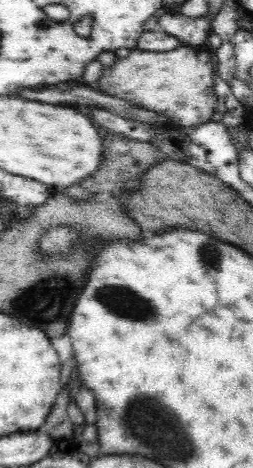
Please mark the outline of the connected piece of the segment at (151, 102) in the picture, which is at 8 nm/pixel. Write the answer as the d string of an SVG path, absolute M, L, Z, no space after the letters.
M180 46L172 51L159 53L134 49L126 59L119 59L114 66L105 68L99 79L101 87L98 91L128 101L156 115L162 115L176 126L192 127L194 124L212 121L212 115L217 111L211 79L214 69L215 63L210 60L209 55L204 51L196 51L194 47Z

